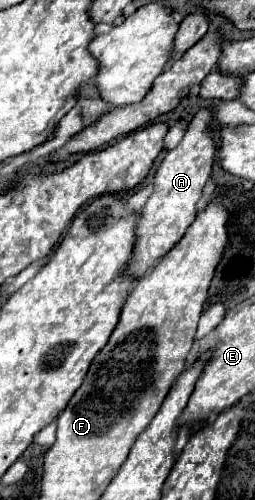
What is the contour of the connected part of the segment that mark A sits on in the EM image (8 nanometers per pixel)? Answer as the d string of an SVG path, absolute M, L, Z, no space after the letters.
M200 110L196 118L190 122L182 142L166 154L162 164L158 166L154 174L154 190L140 212L138 224L136 224L136 244L132 258L128 262L128 276L134 280L142 278L166 252L172 250L172 246L186 234L186 228L196 218L196 202L202 196L202 188L208 182L212 174L212 164L216 158L216 142L210 134L212 124L212 112Z

